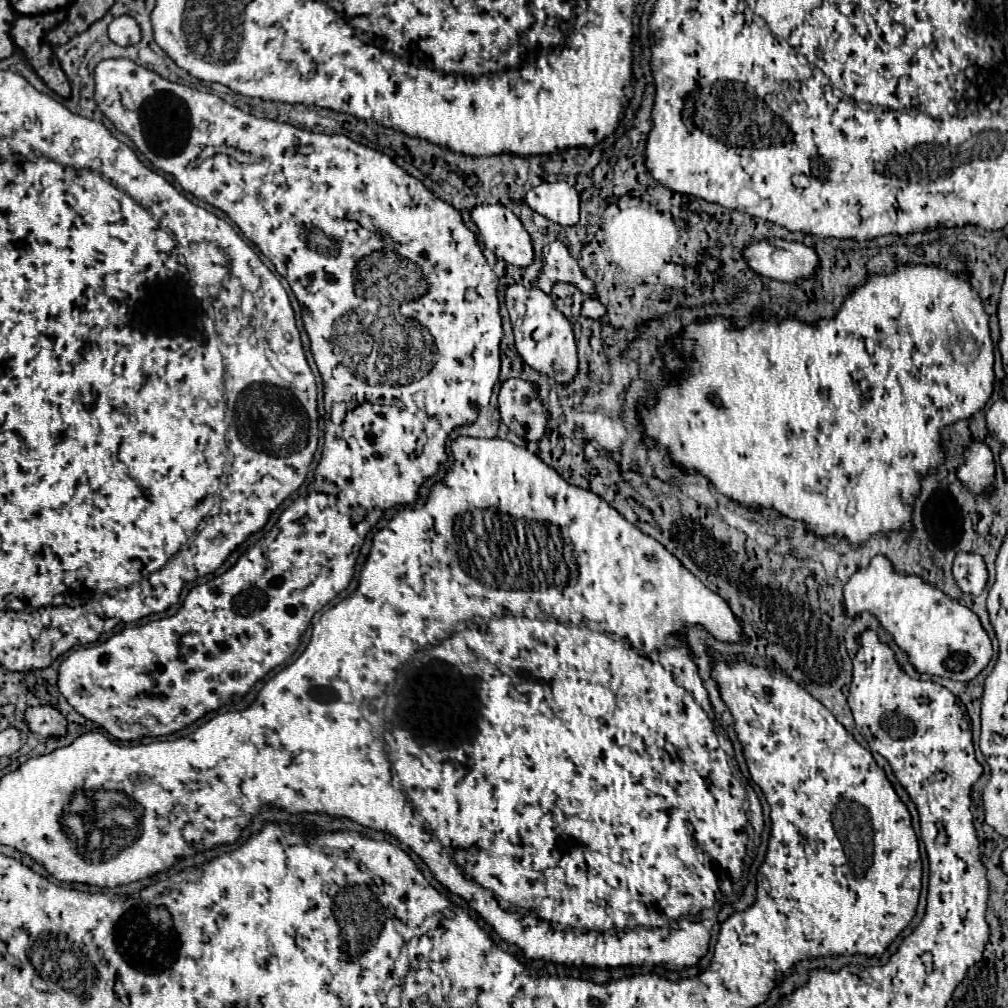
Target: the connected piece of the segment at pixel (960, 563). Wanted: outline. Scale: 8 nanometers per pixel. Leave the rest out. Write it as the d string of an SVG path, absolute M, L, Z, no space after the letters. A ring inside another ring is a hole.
M959 552L957 562L953 563L952 574L957 586L967 594L981 594L987 582L987 570L981 556L967 552Z

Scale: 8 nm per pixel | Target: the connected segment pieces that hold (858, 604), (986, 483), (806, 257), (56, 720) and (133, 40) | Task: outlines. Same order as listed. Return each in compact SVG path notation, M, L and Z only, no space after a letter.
M875 556L865 570L851 576L843 590L843 608L851 618L863 612L873 614L919 674L967 682L987 666L993 654L987 632L969 608L925 584L919 576L897 574L885 556Z
M971 446L967 450L967 462L959 470L961 482L969 484L973 492L981 492L991 486L993 474L995 474L995 464L989 446Z
M769 238L745 246L743 258L757 274L783 282L809 276L809 272L813 272L817 266L817 254L813 248L779 238Z
M51 706L27 708L25 720L31 732L39 734L41 738L57 738L57 736L65 736L67 732L67 720L59 714L59 710Z
M119 16L109 24L109 38L119 46L133 46L141 40L141 30L131 16Z

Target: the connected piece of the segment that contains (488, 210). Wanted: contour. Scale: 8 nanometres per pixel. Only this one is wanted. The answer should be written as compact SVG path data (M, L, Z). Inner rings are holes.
M481 204L475 206L471 210L471 220L475 222L475 226L479 228L479 234L485 242L485 246L489 250L495 252L497 258L513 264L513 266L529 266L533 262L533 246L531 246L531 238L527 234L527 230L523 228L521 220L507 208L501 204Z

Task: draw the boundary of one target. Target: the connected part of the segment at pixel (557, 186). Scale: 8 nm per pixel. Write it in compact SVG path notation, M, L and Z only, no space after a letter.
M565 180L543 182L529 190L523 202L557 224L573 224L573 214L579 214L579 194Z

